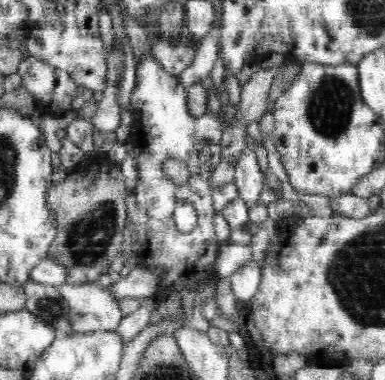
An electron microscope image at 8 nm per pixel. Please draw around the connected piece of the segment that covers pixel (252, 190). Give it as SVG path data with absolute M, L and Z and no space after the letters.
M246 147L236 164L233 182L236 184L238 197L241 197L249 208L254 207L262 195L265 178L254 150Z

